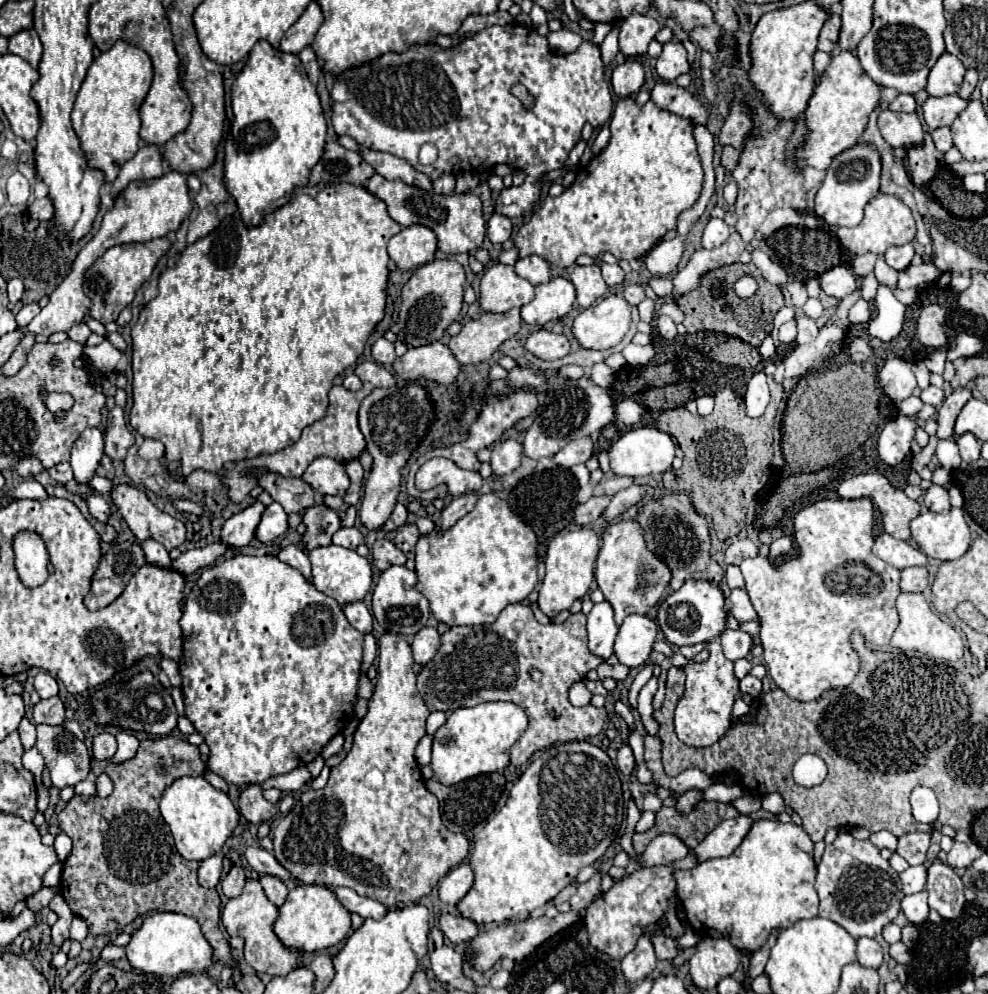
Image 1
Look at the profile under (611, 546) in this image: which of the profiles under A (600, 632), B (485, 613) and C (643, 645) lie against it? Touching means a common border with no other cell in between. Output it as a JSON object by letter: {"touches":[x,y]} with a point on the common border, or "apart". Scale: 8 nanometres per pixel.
{"A":{"touches":[612,611]},"B":"apart","C":{"touches":[632,614]}}

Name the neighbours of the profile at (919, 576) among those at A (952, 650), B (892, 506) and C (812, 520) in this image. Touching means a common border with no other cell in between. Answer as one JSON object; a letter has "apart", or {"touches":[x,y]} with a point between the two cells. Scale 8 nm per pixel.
{"A":{"touches":[913,591]},"B":"apart","C":{"touches":[899,581]}}

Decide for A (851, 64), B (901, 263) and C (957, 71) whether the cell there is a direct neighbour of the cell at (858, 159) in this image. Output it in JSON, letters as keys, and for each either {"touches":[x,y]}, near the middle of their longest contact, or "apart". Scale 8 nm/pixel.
{"A":{"touches":[839,154]},"B":"apart","C":"apart"}

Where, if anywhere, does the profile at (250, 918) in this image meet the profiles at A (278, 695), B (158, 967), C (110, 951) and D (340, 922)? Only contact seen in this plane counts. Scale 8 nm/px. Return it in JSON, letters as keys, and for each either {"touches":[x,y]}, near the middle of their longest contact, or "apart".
{"A":"apart","B":"apart","C":"apart","D":{"touches":[281,940]}}

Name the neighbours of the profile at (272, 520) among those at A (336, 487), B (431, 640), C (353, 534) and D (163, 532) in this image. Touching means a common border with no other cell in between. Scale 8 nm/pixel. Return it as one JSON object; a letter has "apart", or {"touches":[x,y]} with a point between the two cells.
{"A":"apart","B":"apart","C":"apart","D":"apart"}

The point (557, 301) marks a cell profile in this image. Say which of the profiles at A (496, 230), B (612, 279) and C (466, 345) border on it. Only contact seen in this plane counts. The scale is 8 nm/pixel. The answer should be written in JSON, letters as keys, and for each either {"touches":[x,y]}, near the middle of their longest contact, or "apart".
{"A":"apart","B":"apart","C":{"touches":[520,315]}}

